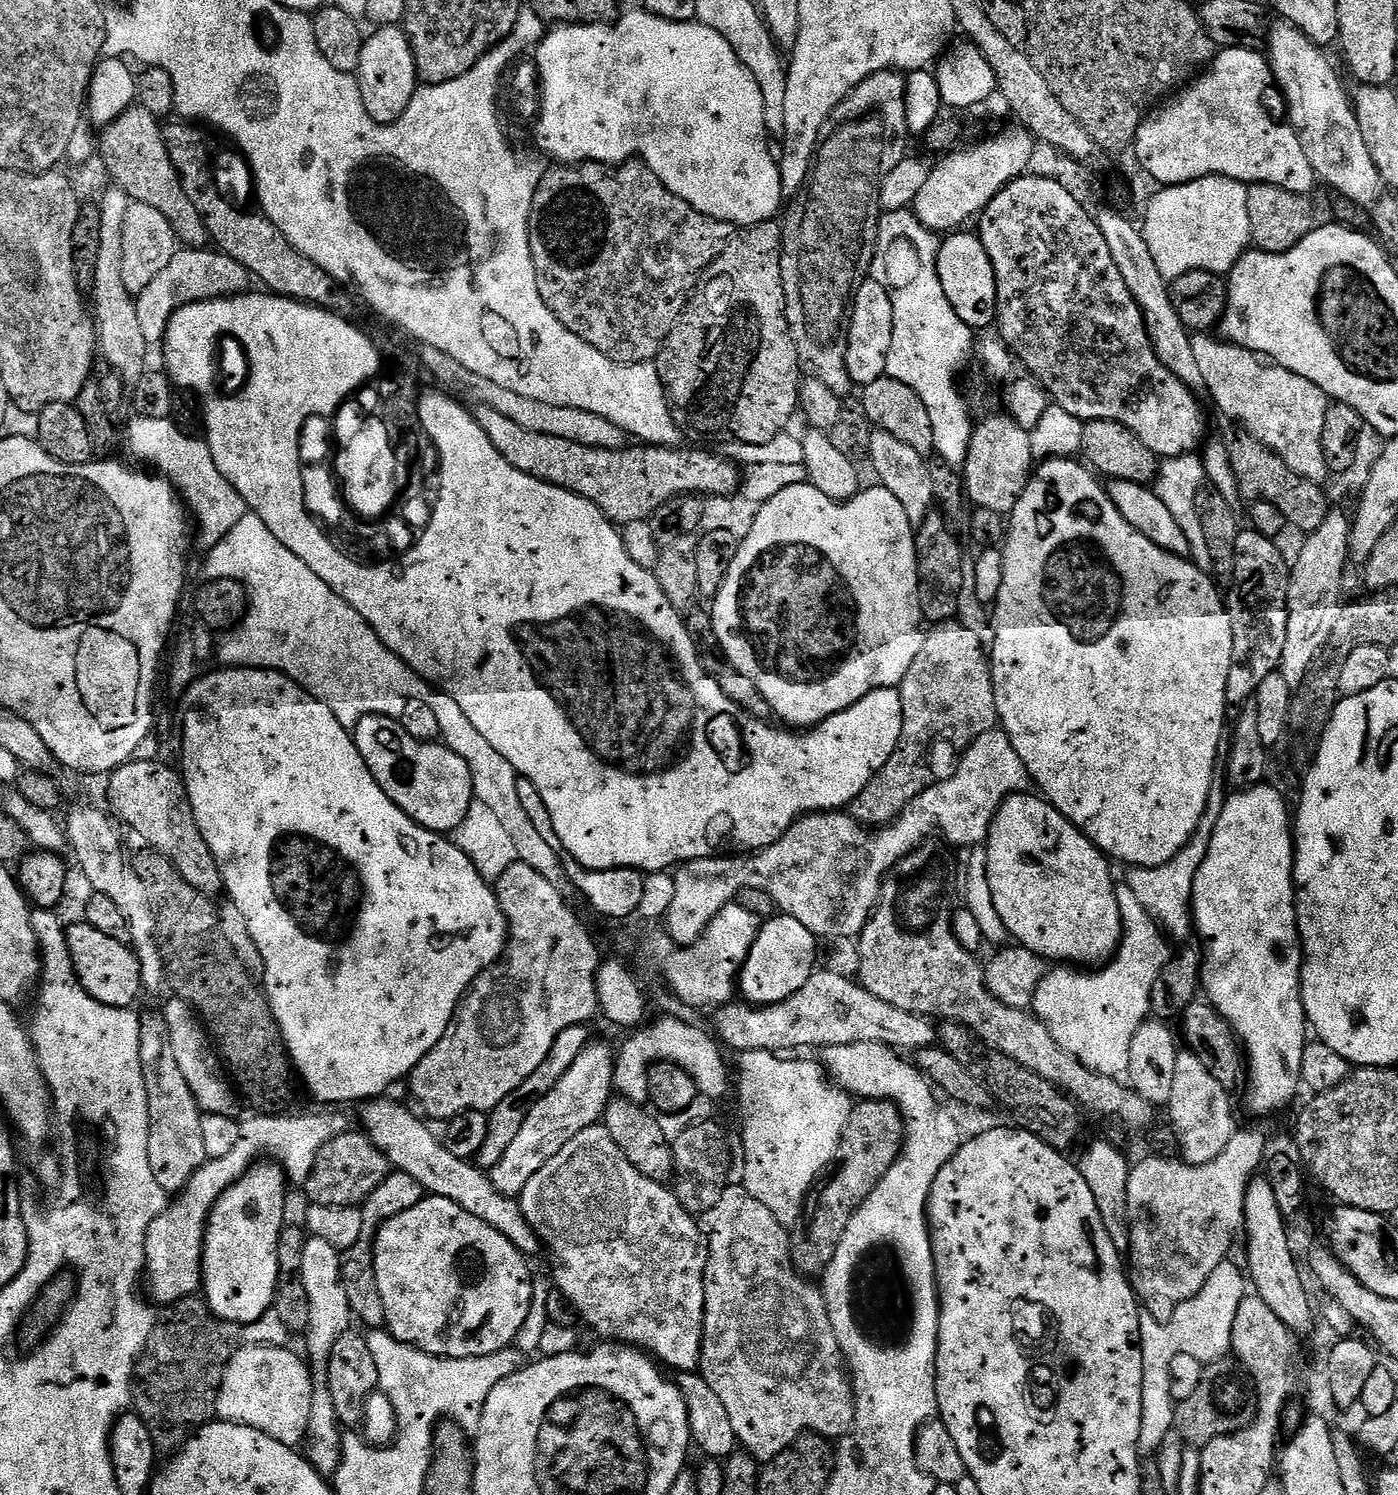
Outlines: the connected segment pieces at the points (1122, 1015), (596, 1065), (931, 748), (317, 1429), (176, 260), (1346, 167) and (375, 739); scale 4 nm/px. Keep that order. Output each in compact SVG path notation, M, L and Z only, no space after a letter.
M1126 886L1117 887L1116 897L1124 927L1120 945L1116 947L1116 955L1110 962L1095 970L1077 970L1072 966L1055 967L1058 969L1054 972L1049 971L1038 986L1036 996L1032 1000L1031 1011L1050 1030L1050 1034L1062 1050L1066 1050L1098 1074L1120 1078L1127 1073L1130 1066L1130 1044L1134 1042L1134 1034L1140 1029L1141 1024L1149 1019L1154 982L1158 982L1158 976L1168 964L1170 944L1160 931L1159 924L1150 918L1150 914L1146 914L1142 902L1134 898L1134 890Z
M588 1043L582 1054L574 1058L574 1066L566 1070L558 1086L554 1086L554 1090L550 1090L550 1094L537 1102L530 1114L526 1114L526 1122L522 1122L518 1138L510 1142L506 1154L502 1154L502 1162L490 1170L492 1185L503 1196L520 1197L526 1182L530 1182L530 1178L534 1178L534 1174L538 1174L538 1170L542 1170L542 1166L546 1166L546 1162L550 1162L550 1158L554 1158L554 1154L574 1138L574 1134L582 1134L582 1130L601 1123L608 1101L614 1096L612 1079L616 1057L617 1053L610 1045Z
M956 618L928 629L921 639L918 658L898 686L904 719L898 746L883 770L850 805L852 819L865 826L883 826L897 820L922 790L936 783L938 773L932 763L943 754L943 744L963 750L998 724L990 656L977 635Z
M314 1235L308 1236L306 1246L302 1250L302 1286L306 1286L306 1298L310 1298L310 1322L306 1329L306 1337L308 1336L306 1360L310 1365L312 1382L315 1385L312 1390L306 1455L314 1470L318 1470L325 1478L335 1477L340 1465L340 1451L344 1445L342 1425L334 1410L334 1398L330 1398L327 1385L328 1363L334 1350L334 1342L338 1342L338 1338L342 1338L342 1334L349 1331L354 1324L350 1302L346 1298L346 1286L342 1286L340 1257L341 1253L334 1246L330 1246L330 1242L322 1242L322 1238Z
M181 247L170 258L170 262L146 286L146 290L135 293L138 322L148 344L163 344L166 326L170 318L182 306L202 302L203 300L217 300L223 296L238 296L241 292L249 291L250 273L242 262L234 262L222 250L211 250L207 247Z
M1280 22L1269 31L1266 56L1286 101L1286 116L1310 158L1310 166L1340 196L1356 204L1372 206L1382 195L1382 181L1362 142L1353 101L1344 93L1336 68L1324 57L1325 49L1310 42L1293 24Z
M367 716L354 729L358 754L362 754L370 774L385 794L416 824L431 832L455 833L474 799L470 766L458 754L448 751L443 743L423 744L416 738L400 725L399 719L390 716Z

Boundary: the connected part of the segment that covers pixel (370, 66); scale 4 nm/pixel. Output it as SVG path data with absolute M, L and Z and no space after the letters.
M380 26L375 29L373 36L369 35L362 46L362 62L358 79L362 90L362 102L366 106L366 114L374 118L374 122L379 124L393 124L410 106L418 87L418 77L416 75L416 63L412 47L408 41L408 34L400 26Z

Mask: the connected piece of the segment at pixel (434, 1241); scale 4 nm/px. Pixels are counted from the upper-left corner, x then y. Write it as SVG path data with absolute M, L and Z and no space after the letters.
M425 1195L423 1200L412 1204L402 1214L390 1218L382 1225L374 1241L374 1251L376 1253L374 1270L378 1278L378 1294L382 1294L386 1331L398 1342L408 1344L411 1348L417 1348L431 1356L441 1356L447 1360L485 1356L515 1345L518 1330L522 1330L522 1322L526 1322L526 1314L530 1314L534 1272L533 1269L528 1269L528 1264L524 1261L527 1260L525 1253L518 1251L502 1233L494 1230L494 1226L482 1222L482 1218L474 1218L474 1214L470 1214L462 1206L450 1202L450 1198Z

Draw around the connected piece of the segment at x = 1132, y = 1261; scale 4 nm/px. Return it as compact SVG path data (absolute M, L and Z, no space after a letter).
M1241 1127L1230 1138L1230 1146L1226 1146L1226 1150L1222 1150L1222 1154L1218 1154L1218 1158L1214 1158L1214 1162L1206 1162L1202 1166L1194 1166L1186 1164L1179 1159L1164 1159L1162 1157L1149 1155L1148 1160L1144 1160L1141 1164L1133 1163L1128 1174L1128 1185L1126 1186L1126 1194L1128 1195L1128 1215L1130 1217L1130 1246L1126 1253L1126 1268L1130 1273L1132 1281L1132 1289L1136 1291L1136 1299L1152 1316L1157 1316L1160 1322L1167 1322L1172 1316L1172 1311L1182 1302L1186 1302L1190 1298L1194 1298L1194 1294L1198 1294L1198 1290L1202 1290L1202 1286L1206 1286L1206 1278L1210 1278L1210 1274L1214 1274L1214 1270L1223 1260L1229 1259L1228 1251L1232 1248L1232 1243L1236 1240L1236 1231L1241 1231L1244 1222L1244 1203L1246 1202L1246 1190L1248 1185L1252 1183L1256 1172L1261 1171L1262 1165L1266 1160L1266 1153L1270 1147L1270 1136L1264 1132L1259 1132L1256 1128Z

